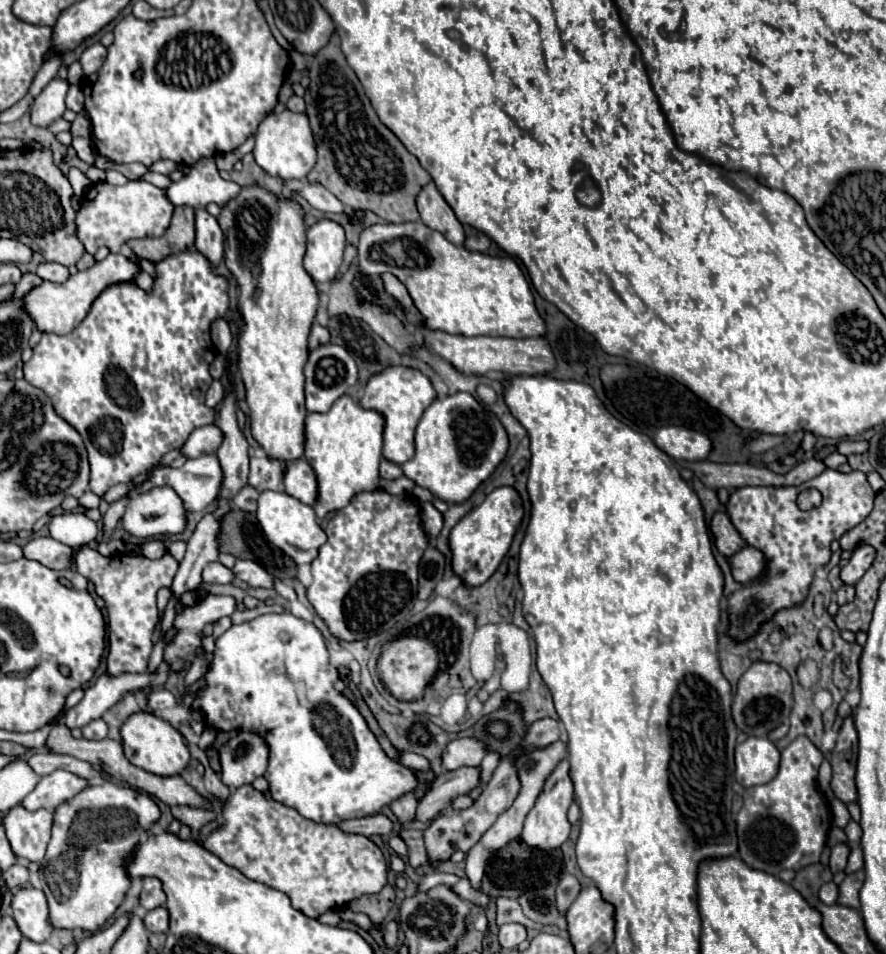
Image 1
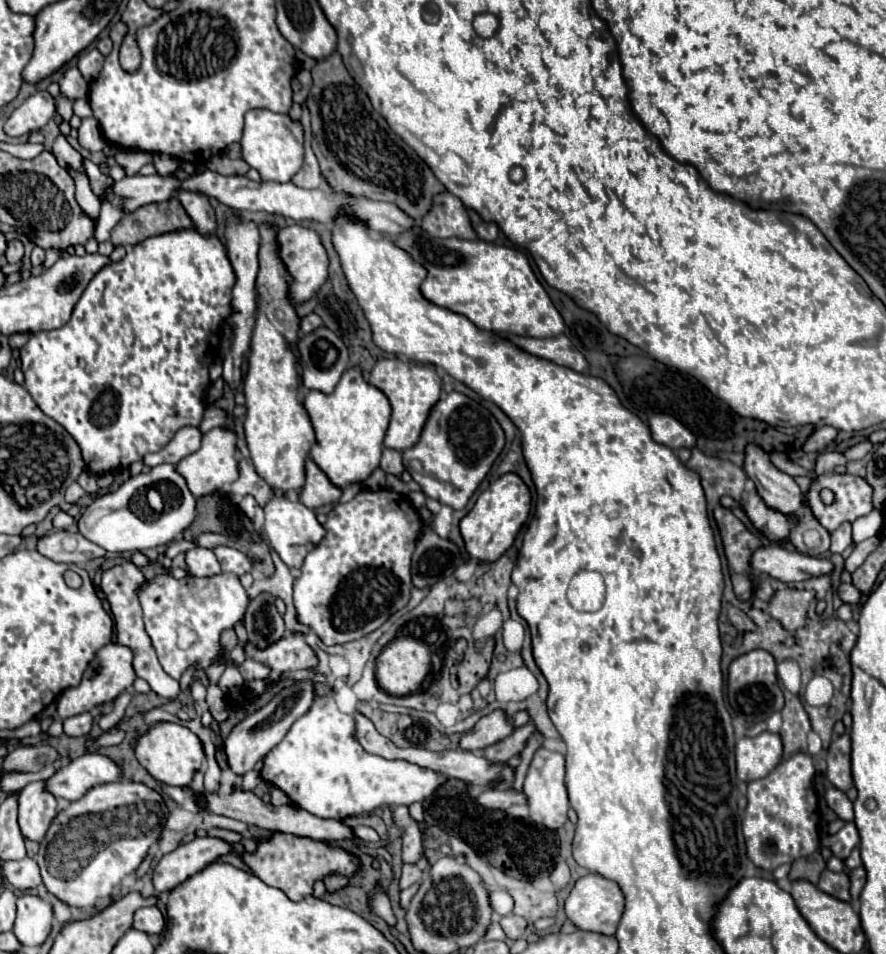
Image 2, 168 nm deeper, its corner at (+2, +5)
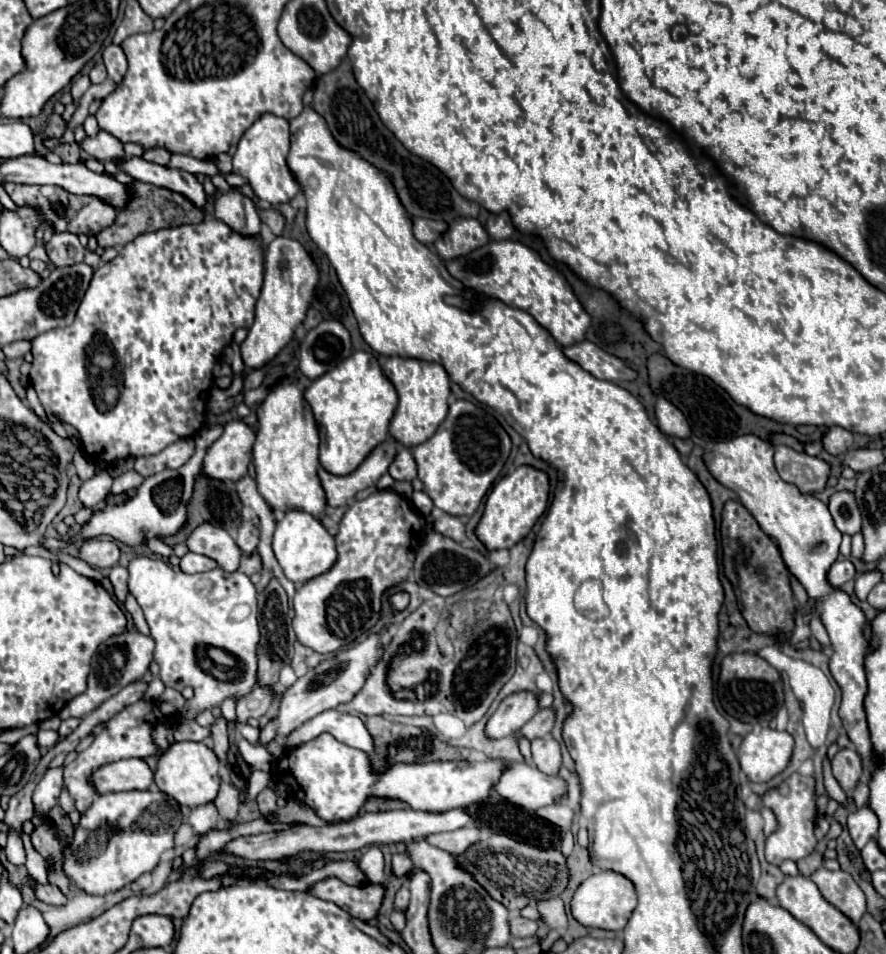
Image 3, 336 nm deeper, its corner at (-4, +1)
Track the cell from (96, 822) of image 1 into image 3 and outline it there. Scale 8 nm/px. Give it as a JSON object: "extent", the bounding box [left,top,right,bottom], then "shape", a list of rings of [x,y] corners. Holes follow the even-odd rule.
{"extent":[63,790,181,896],"shape":[[[157,790],[99,794],[81,814],[73,840],[63,848],[63,872],[87,894],[105,896],[109,892],[117,892],[135,882],[143,872],[153,870],[161,854],[173,848],[173,820],[177,820],[179,826],[181,812]]]}

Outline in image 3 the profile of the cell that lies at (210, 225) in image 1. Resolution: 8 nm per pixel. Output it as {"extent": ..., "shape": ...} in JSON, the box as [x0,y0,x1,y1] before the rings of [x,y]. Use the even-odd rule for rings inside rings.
{"extent":[121,158,207,208],"shape":[[[133,158],[129,162],[123,162],[121,170],[141,182],[149,182],[159,188],[175,190],[177,194],[183,194],[187,200],[191,200],[197,208],[203,208],[207,204],[207,194],[203,190],[203,184],[189,172],[151,164],[151,162],[145,162],[143,158]]]}

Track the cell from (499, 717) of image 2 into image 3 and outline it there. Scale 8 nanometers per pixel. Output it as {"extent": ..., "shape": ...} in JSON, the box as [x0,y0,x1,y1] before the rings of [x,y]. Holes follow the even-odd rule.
{"extent":[485,692,537,740],"shape":[[[515,692],[507,696],[485,726],[489,740],[499,740],[521,730],[537,712],[537,696],[531,692]]]}

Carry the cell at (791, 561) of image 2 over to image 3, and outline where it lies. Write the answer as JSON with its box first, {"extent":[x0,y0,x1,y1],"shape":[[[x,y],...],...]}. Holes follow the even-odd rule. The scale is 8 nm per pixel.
{"extent":[827,560,855,588],"shape":[[[837,560],[827,572],[827,582],[835,588],[843,586],[851,578],[855,578],[855,566],[849,560]]]}

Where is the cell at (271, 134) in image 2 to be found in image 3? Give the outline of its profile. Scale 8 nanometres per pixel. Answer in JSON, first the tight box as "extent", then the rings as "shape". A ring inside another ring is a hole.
{"extent":[233,112,301,206],"shape":[[[265,112],[241,136],[237,152],[233,156],[233,172],[243,176],[263,202],[269,202],[273,206],[289,202],[301,190],[301,184],[287,166],[287,154],[289,154],[289,122],[285,118]]]}

